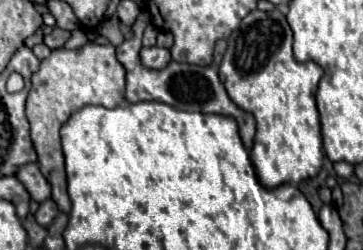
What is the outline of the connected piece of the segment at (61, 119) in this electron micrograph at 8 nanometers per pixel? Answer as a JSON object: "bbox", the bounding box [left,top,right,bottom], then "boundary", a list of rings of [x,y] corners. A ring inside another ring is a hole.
{"bbox":[26,43,126,213],"boundary":[[[86,43],[80,49],[54,49],[48,59],[40,63],[40,69],[32,75],[32,91],[26,101],[26,115],[30,121],[32,141],[38,153],[38,165],[52,185],[52,199],[58,203],[60,211],[68,213],[72,209],[68,197],[68,181],[64,169],[64,153],[60,143],[60,129],[70,119],[72,113],[84,105],[118,107],[124,101],[124,81],[126,71],[116,59],[112,45]]]}

